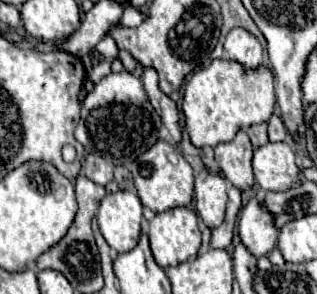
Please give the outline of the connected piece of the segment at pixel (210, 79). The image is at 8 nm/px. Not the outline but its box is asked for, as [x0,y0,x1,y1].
[184,60,274,146]

